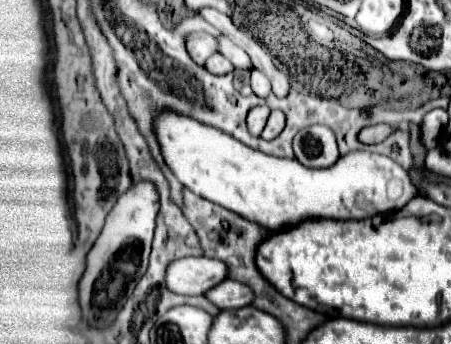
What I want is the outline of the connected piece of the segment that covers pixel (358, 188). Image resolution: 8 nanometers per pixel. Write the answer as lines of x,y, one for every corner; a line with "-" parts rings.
159,112
155,118
155,132
167,166
173,170
173,174
179,178
179,182
185,188
199,194
201,198
221,204
231,212
237,212
245,220
251,220
267,228
269,232
281,232
287,226
297,226
305,220
317,220
317,218
363,220
375,214
401,210
409,200
419,196
419,190
411,182
409,172
405,168
401,168
395,160
387,156
365,152
365,150
349,152
341,156
333,166
323,170
313,170
313,168
305,168
295,158
277,158
253,150
213,126
205,126
189,116
181,116
175,112

